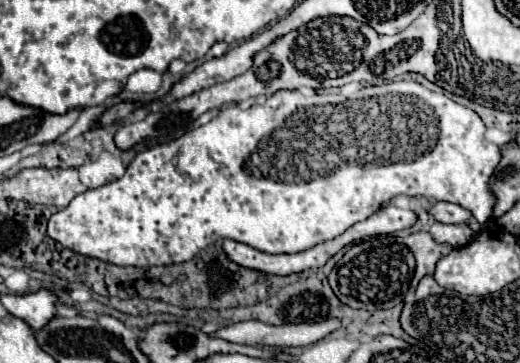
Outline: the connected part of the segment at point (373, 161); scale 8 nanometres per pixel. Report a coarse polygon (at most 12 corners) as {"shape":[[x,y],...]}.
{"shape":[[416,81],[280,89],[138,153],[48,237],[272,255],[396,195],[486,223],[500,149]]}

